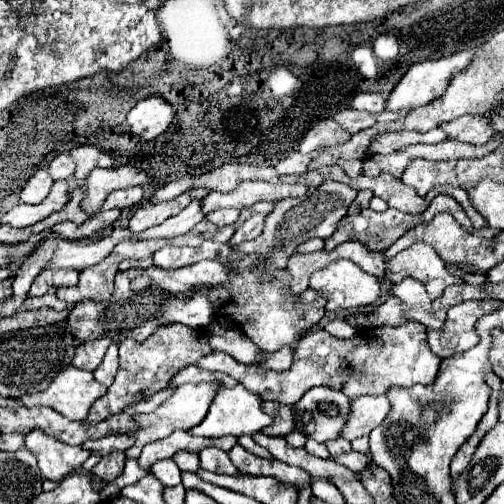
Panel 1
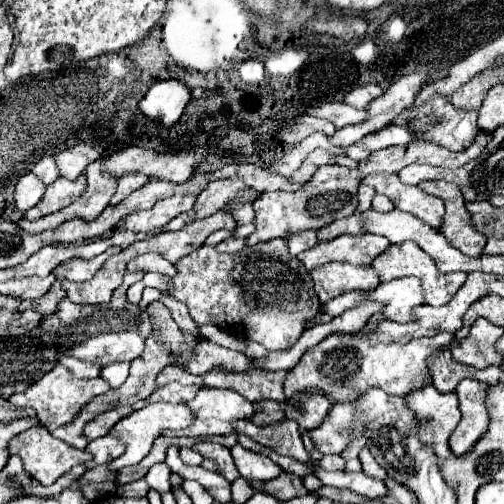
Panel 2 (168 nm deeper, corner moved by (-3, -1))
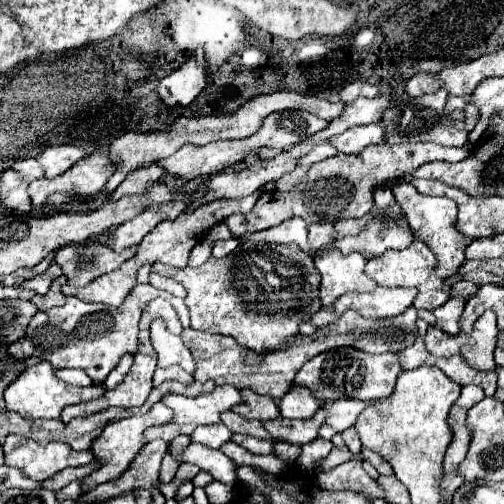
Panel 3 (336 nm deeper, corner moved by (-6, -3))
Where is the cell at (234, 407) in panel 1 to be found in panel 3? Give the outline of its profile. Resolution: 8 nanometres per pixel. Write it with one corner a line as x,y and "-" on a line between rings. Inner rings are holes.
215,386
215,390
211,394
205,394
205,396
197,396
197,398
187,398
187,396
175,396
175,394
169,394
161,400
163,404
167,404
173,412
175,412
175,418
173,422
169,424
163,424
163,426
155,426
155,428
149,428
145,432
145,442
151,442
155,438
163,438
165,442
171,442
175,436
181,436
181,434
187,434
191,436
193,430
197,426
211,426
211,424
219,424
219,414
227,412
227,410
233,410
235,406
243,404
243,398
239,394
237,388
231,388
231,386

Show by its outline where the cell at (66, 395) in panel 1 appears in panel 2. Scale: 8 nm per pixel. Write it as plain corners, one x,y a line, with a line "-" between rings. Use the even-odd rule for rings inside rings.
56,364
48,374
44,374
38,382
34,382
28,390
24,390
20,394
12,394
8,400
14,406
32,406
38,412
40,424
46,426
48,430
56,430
56,428
68,424
82,410
82,406
88,404
90,398
94,398
98,394
106,394
108,390
110,390
110,386
102,378
78,380
62,364

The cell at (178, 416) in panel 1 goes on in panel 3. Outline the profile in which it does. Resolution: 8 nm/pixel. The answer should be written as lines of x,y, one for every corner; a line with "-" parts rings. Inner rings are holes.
157,402
157,404
155,404
149,412
145,412
145,414
135,414
135,416
131,416
131,418
123,418
123,420
111,422
111,424
103,430
103,434
95,440
95,444
91,446
95,458
101,460
101,468
95,470
93,474
89,474
89,476
85,478
85,482
83,482
85,490
93,490
95,486
99,486
99,484
103,484
103,482
109,482
109,480
119,478
119,476
129,468
129,464
135,460
137,452
145,446
145,442
143,442
143,432
145,432
147,428
151,428
151,426
169,424
171,420
173,420
171,408
167,408
163,402

